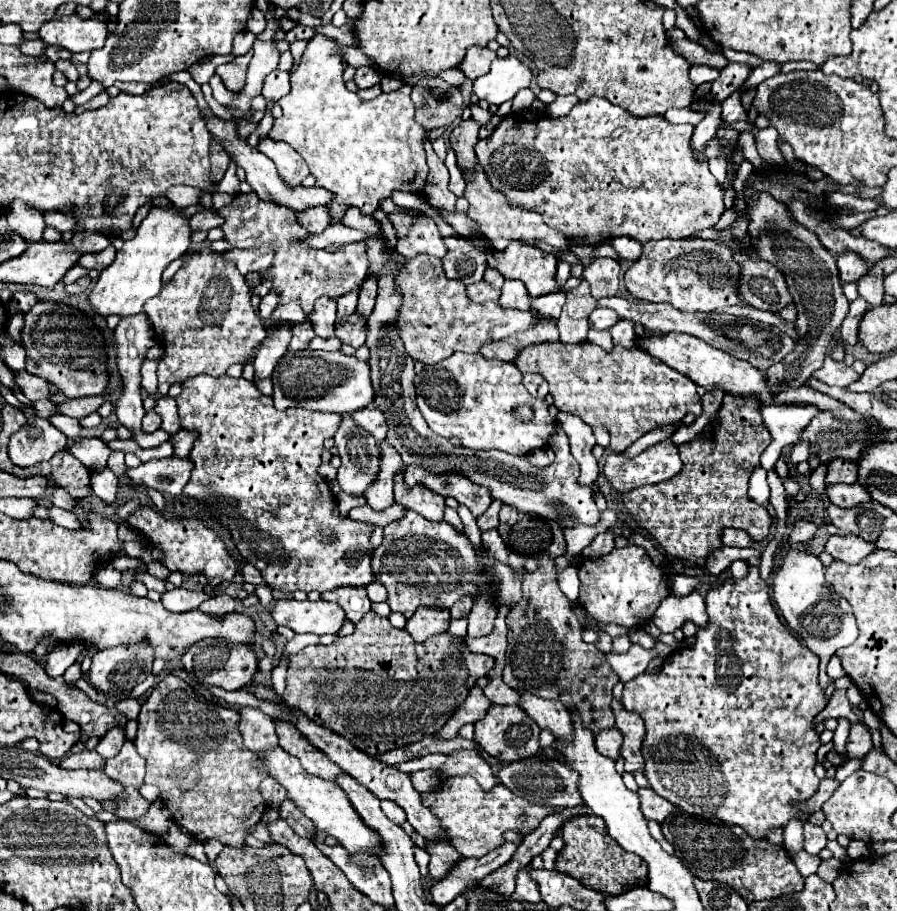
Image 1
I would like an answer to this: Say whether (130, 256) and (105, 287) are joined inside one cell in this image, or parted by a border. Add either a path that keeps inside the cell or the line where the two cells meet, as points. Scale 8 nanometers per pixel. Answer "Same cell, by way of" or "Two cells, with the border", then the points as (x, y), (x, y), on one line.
Same cell, by way of (121, 275)

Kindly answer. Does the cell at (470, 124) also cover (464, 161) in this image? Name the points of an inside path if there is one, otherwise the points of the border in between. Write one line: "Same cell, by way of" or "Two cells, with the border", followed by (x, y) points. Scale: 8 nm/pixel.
Same cell, by way of (468, 143)

